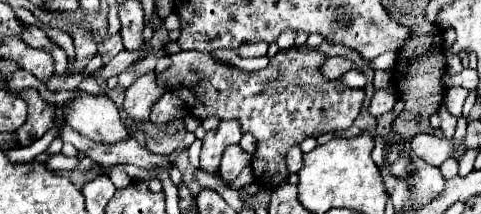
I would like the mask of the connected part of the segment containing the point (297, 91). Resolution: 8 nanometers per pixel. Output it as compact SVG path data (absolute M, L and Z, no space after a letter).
M297 46L279 50L269 60L269 66L259 72L243 72L217 60L211 52L191 50L169 54L169 58L169 68L157 74L159 86L181 98L195 118L217 116L221 120L237 120L241 132L253 134L257 138L257 150L251 158L253 178L265 190L287 182L289 170L285 156L291 146L301 144L309 136L317 138L349 128L365 100L363 90L347 88L341 80L329 80L321 74L327 54L319 50L303 52Z

